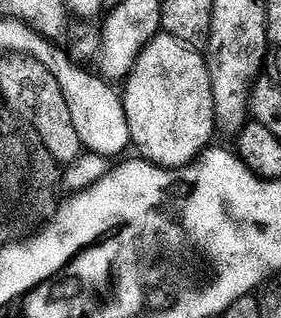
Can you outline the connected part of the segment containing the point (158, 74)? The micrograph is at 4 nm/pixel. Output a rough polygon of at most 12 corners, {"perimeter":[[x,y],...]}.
{"perimeter":[[150,43],[129,72],[132,148],[183,169],[219,125],[192,45]]}

